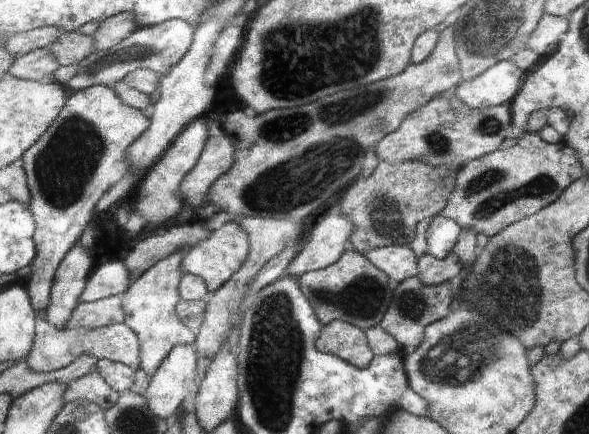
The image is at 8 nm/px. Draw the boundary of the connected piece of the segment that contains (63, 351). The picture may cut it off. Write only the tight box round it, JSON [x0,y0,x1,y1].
[28,316,142,373]

